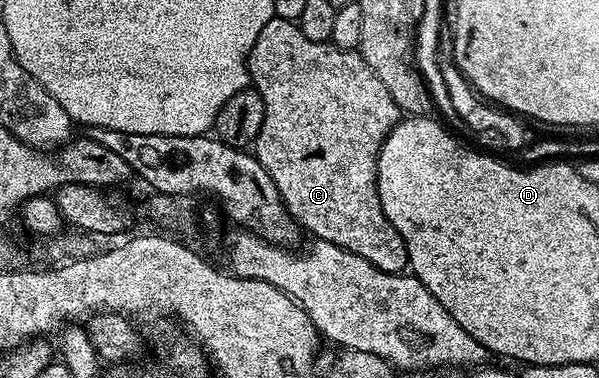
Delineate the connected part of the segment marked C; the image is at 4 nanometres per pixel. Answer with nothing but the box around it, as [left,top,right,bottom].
[248,16,408,272]

